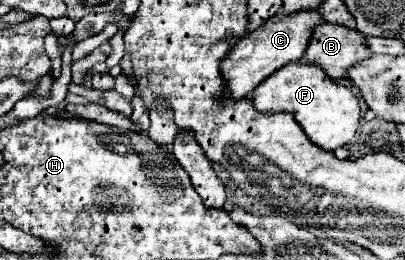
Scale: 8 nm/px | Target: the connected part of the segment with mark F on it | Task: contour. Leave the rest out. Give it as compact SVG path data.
M291 62L283 66L281 70L273 72L269 78L265 78L253 92L251 102L255 110L261 110L263 114L275 114L275 112L289 112L297 120L297 124L303 128L307 138L327 150L333 152L339 146L345 146L359 128L359 102L353 96L351 88L341 86L327 78L327 74L313 66L313 64L299 64Z

